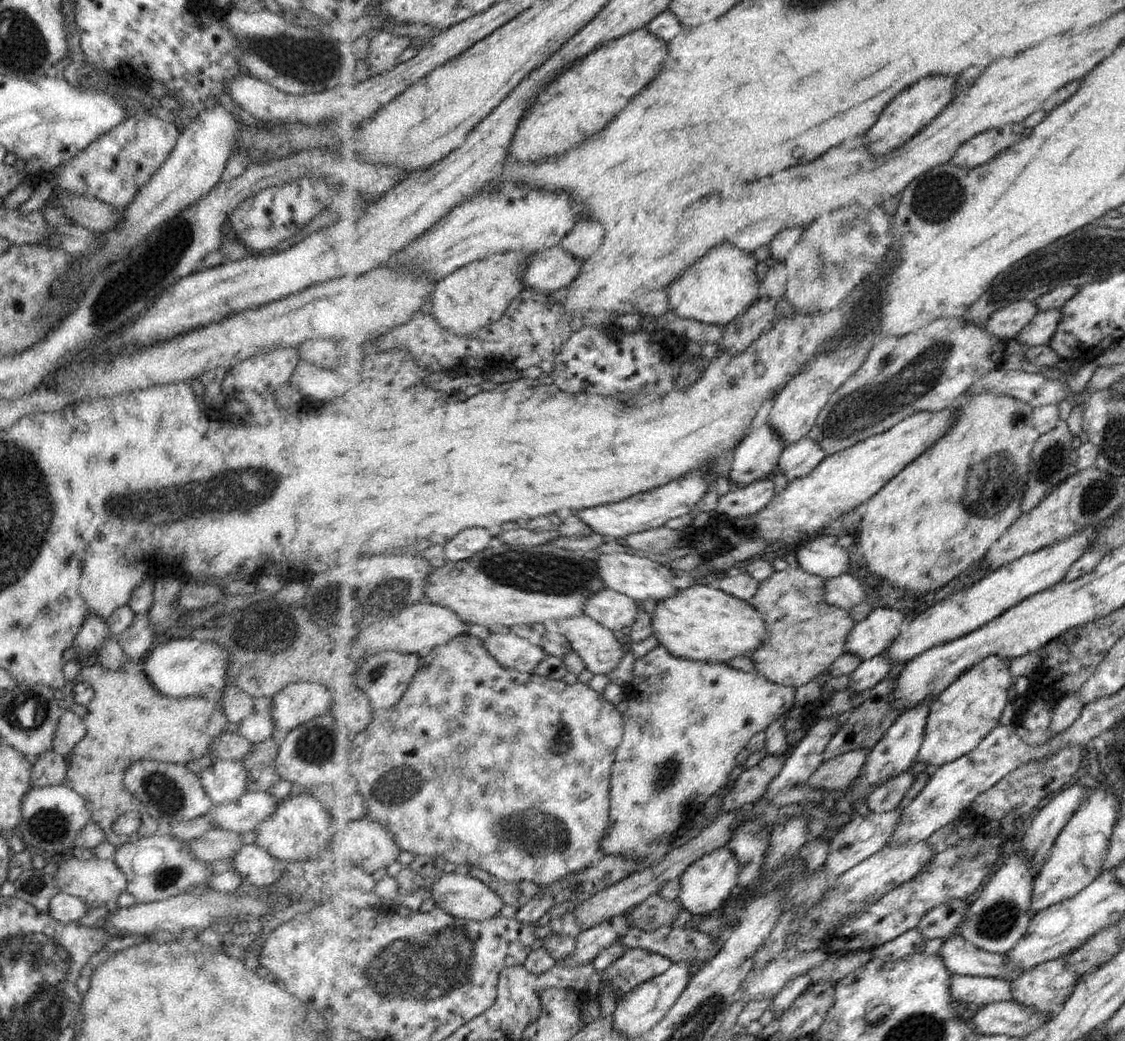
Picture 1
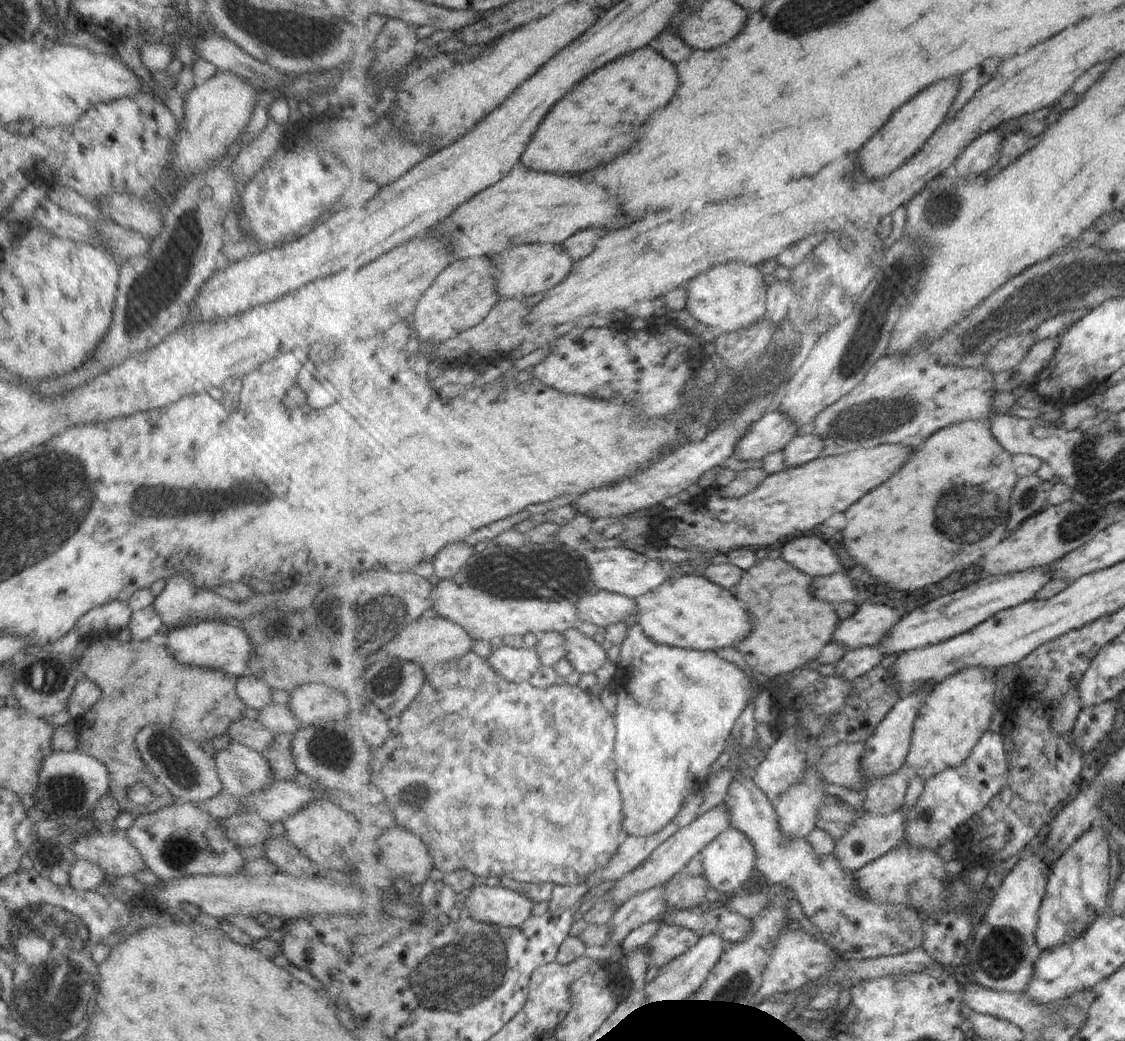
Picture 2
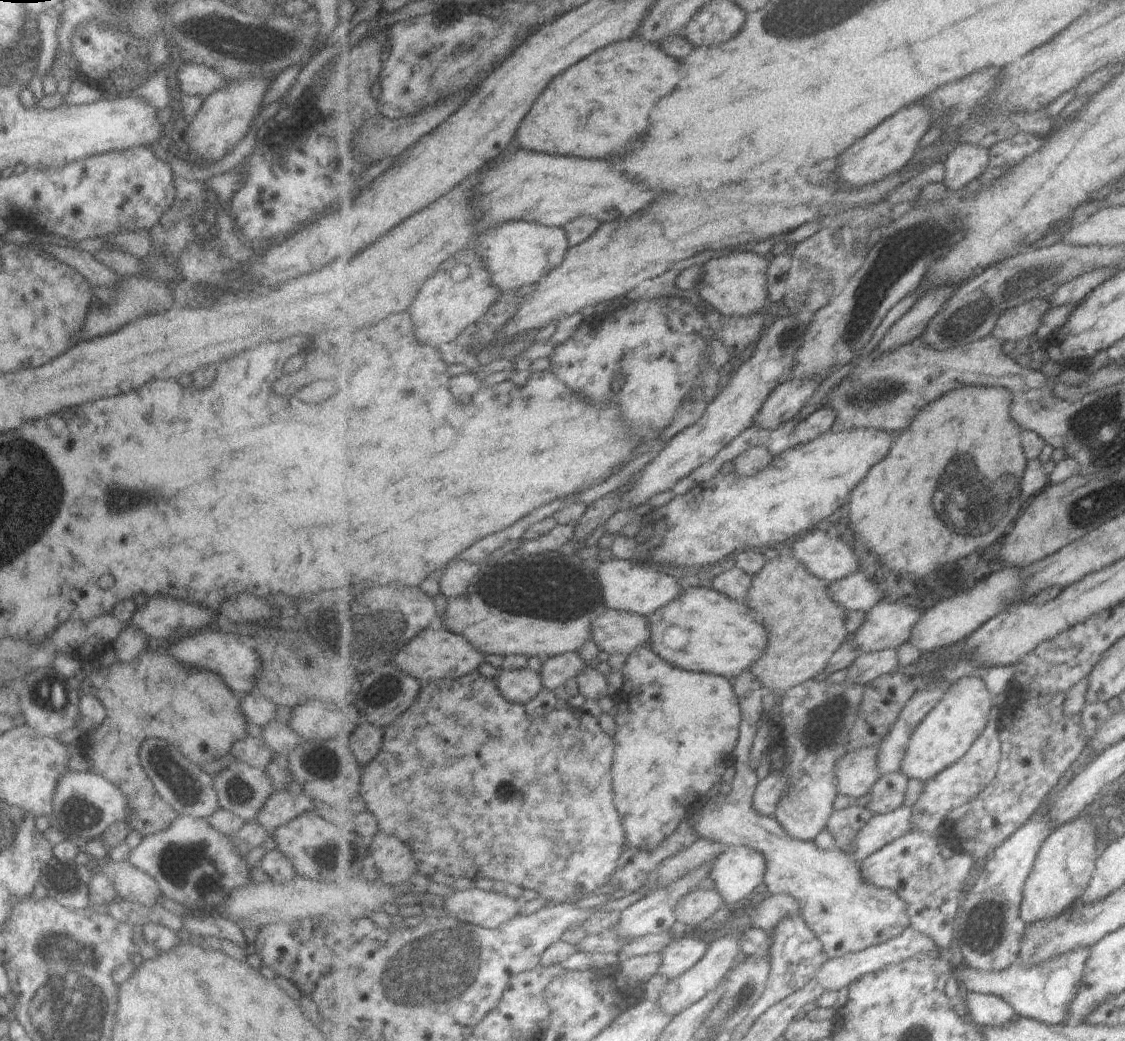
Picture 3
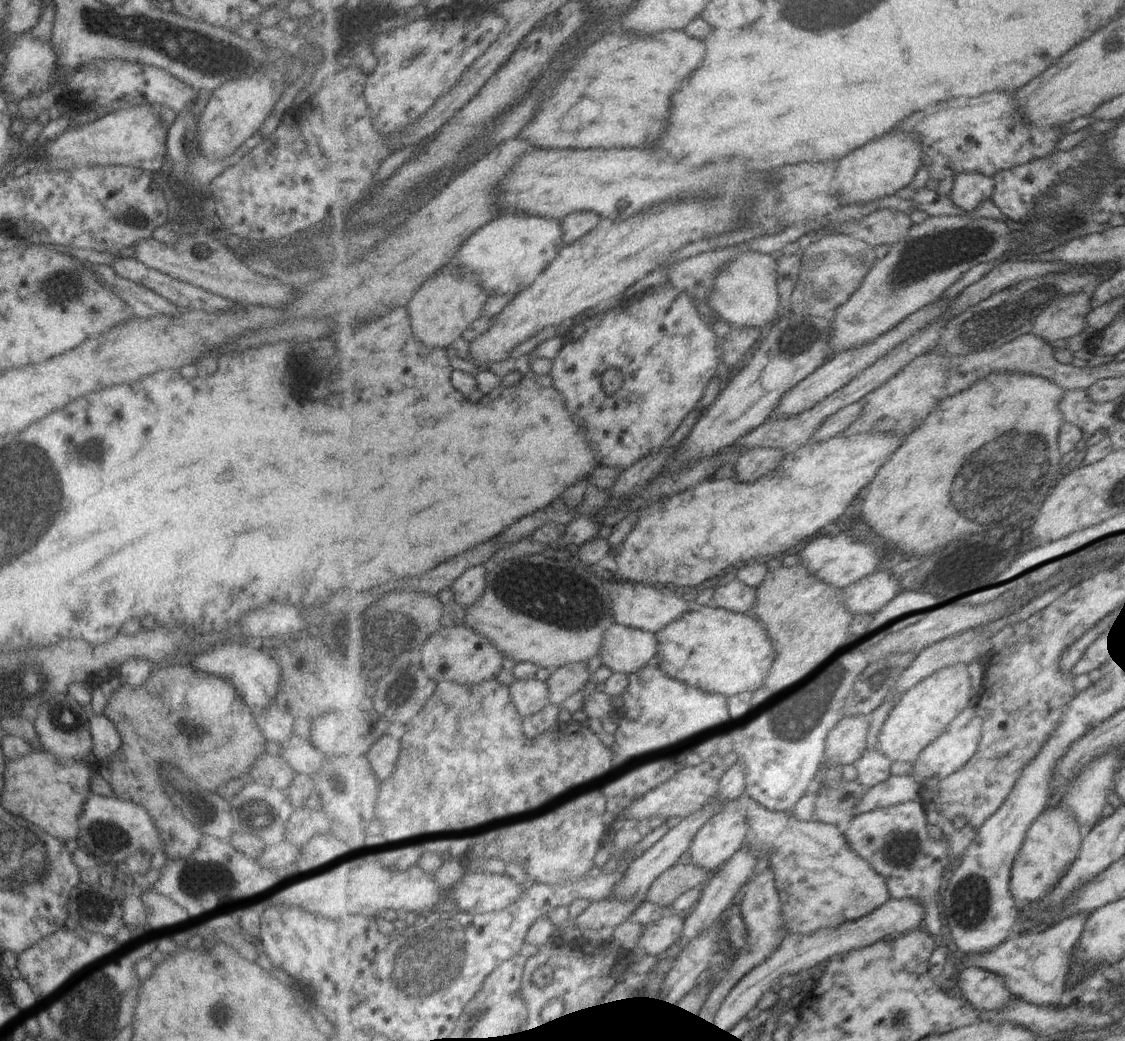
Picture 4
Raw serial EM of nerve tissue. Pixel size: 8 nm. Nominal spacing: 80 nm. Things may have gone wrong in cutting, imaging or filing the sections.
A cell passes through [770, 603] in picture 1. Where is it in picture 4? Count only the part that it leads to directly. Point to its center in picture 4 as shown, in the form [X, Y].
[809, 627]

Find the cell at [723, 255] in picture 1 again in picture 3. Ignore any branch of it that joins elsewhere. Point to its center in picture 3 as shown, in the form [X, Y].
[734, 285]

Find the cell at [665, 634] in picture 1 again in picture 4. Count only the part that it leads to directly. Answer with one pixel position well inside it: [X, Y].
[730, 654]

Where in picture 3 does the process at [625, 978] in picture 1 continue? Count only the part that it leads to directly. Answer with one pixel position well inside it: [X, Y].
[679, 957]

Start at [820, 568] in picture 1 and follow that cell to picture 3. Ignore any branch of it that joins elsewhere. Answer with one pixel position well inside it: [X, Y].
[829, 559]

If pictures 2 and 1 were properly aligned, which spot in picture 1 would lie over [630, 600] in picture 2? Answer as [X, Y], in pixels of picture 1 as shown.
[653, 608]

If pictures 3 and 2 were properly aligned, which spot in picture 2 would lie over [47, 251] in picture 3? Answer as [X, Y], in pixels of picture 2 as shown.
[75, 226]

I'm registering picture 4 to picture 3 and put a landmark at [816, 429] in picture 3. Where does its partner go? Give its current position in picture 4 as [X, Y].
[823, 433]

